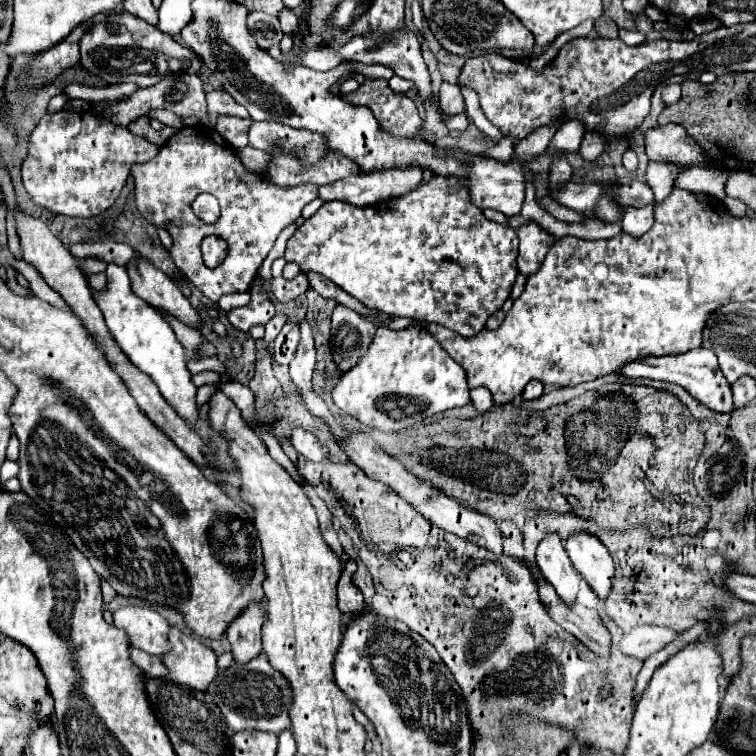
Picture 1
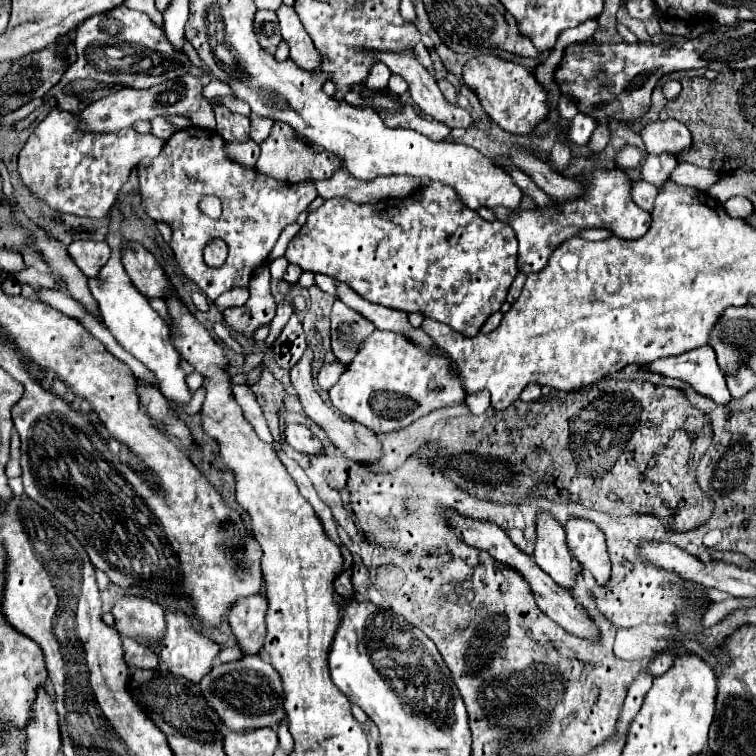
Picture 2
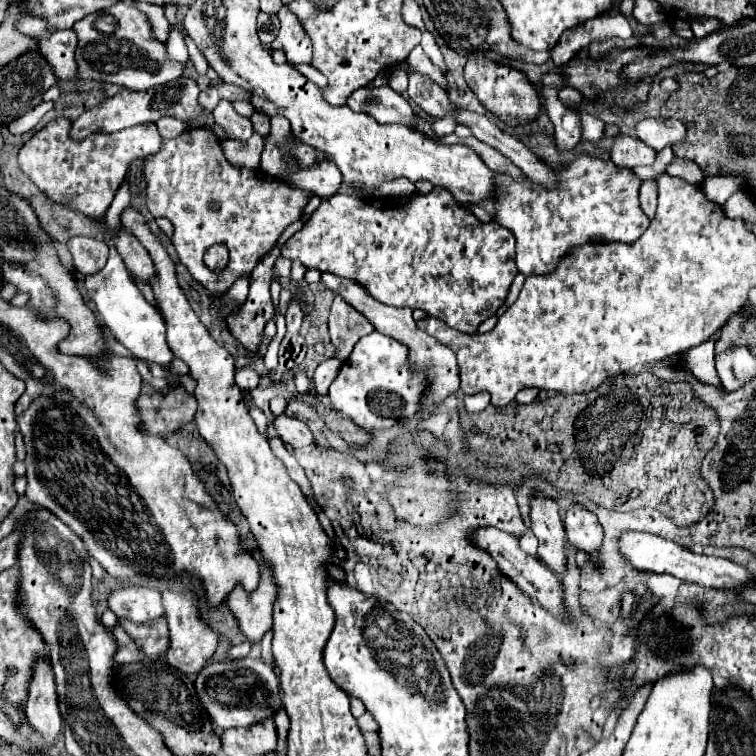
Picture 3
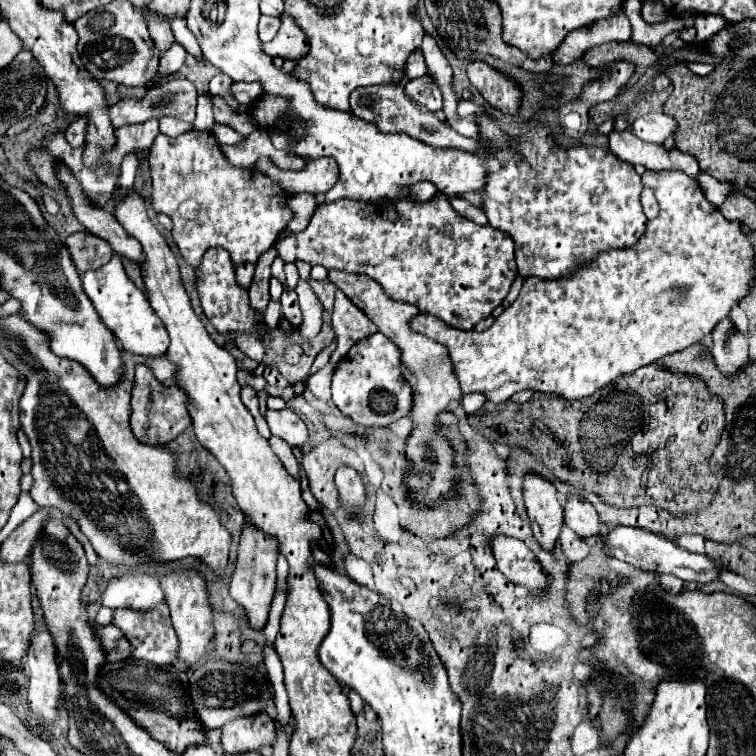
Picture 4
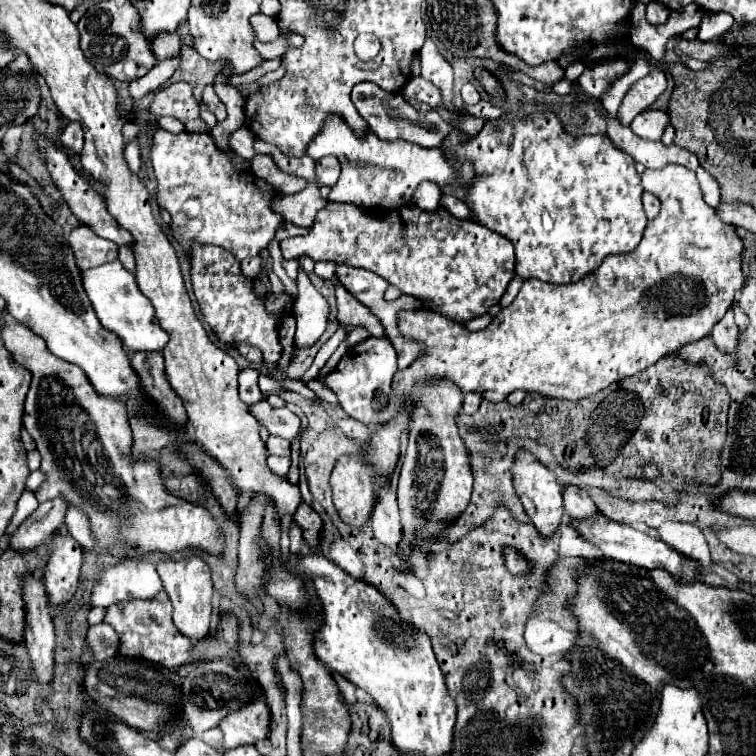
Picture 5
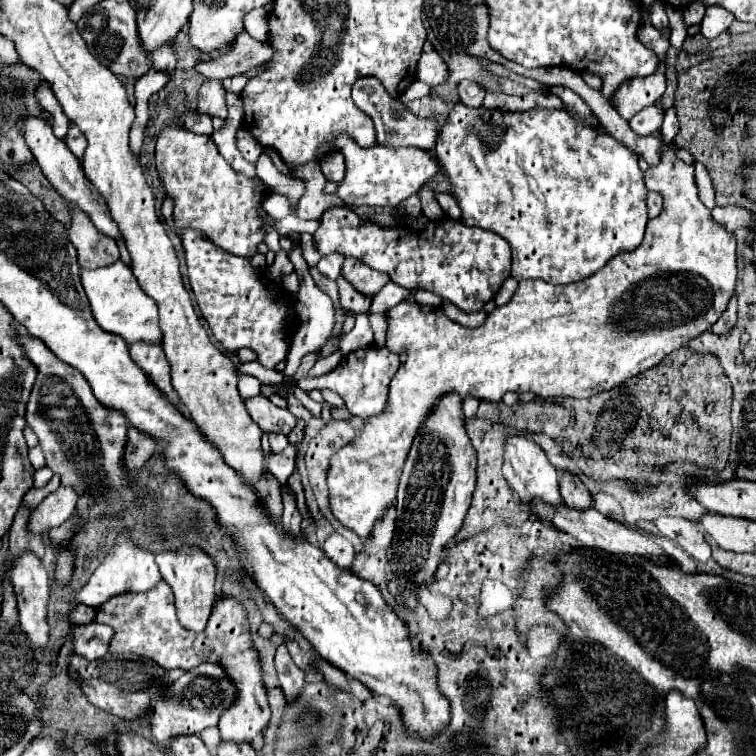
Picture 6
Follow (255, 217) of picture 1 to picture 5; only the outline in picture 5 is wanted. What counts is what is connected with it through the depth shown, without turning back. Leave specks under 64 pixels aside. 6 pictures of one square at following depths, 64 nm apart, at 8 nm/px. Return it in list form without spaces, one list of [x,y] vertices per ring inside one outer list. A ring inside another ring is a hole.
[[[158,128],[152,138],[150,160],[152,160],[152,168],[156,174],[156,182],[158,182],[156,202],[160,208],[166,208],[170,212],[172,234],[174,234],[176,242],[182,246],[186,256],[192,256],[192,246],[196,242],[222,246],[228,252],[232,252],[236,260],[242,260],[248,256],[258,256],[260,250],[268,248],[276,230],[284,222],[284,216],[272,208],[272,200],[278,196],[278,192],[262,178],[258,178],[258,184],[244,182],[244,178],[240,178],[240,184],[236,184],[238,170],[234,168],[230,158],[216,146],[214,138],[208,132],[170,134],[170,132]]]

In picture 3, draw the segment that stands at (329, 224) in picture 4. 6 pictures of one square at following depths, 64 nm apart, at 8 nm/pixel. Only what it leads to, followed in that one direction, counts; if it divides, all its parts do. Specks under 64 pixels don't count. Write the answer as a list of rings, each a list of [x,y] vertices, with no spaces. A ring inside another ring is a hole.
[[[432,188],[432,192],[428,194],[412,194],[412,196],[406,196],[406,198],[376,198],[376,200],[366,200],[362,204],[360,198],[356,196],[348,196],[348,194],[336,194],[328,200],[322,200],[322,204],[312,212],[310,220],[304,224],[304,228],[300,232],[296,232],[284,246],[282,246],[282,256],[288,258],[288,260],[300,260],[306,268],[314,268],[314,270],[320,270],[320,272],[330,272],[330,274],[336,274],[340,278],[348,278],[348,280],[354,280],[358,282],[362,288],[368,290],[368,294],[372,298],[376,298],[378,302],[384,302],[388,306],[396,306],[396,308],[420,308],[424,310],[428,316],[434,316],[442,322],[446,322],[450,328],[456,328],[464,334],[476,334],[478,326],[494,316],[498,312],[498,308],[504,304],[506,300],[506,294],[508,294],[508,288],[514,280],[514,276],[518,274],[516,270],[516,260],[514,260],[514,250],[516,250],[516,238],[512,236],[512,232],[504,226],[500,226],[498,222],[490,222],[490,224],[484,224],[480,222],[468,208],[460,206],[452,194],[448,194],[448,190],[444,188]]]

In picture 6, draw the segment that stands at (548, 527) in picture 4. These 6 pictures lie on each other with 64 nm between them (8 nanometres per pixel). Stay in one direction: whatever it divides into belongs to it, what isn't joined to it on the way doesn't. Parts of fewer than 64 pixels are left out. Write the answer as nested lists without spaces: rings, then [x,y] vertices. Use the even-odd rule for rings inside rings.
[[[512,436],[506,442],[506,454],[504,454],[504,476],[510,484],[510,488],[514,490],[514,494],[524,502],[530,504],[532,500],[542,500],[544,504],[550,506],[560,506],[562,504],[562,496],[560,496],[560,484],[558,484],[558,472],[556,468],[548,462],[544,450],[534,444],[532,440],[524,438],[524,436]]]

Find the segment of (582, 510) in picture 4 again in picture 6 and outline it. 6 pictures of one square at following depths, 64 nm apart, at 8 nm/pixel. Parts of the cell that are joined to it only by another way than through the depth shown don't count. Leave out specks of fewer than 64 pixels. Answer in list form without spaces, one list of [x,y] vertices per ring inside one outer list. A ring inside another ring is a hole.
[[[562,474],[560,494],[562,494],[562,500],[568,508],[574,508],[574,510],[592,508],[592,494],[584,488],[580,478],[574,474]]]

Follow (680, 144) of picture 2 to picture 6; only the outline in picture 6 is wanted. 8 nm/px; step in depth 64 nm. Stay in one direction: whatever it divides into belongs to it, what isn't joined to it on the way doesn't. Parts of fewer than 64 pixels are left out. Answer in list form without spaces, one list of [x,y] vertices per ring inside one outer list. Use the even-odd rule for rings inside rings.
[[[648,106],[640,110],[636,118],[630,120],[630,128],[640,136],[654,136],[662,128],[662,122],[664,122],[664,110],[656,106]]]

